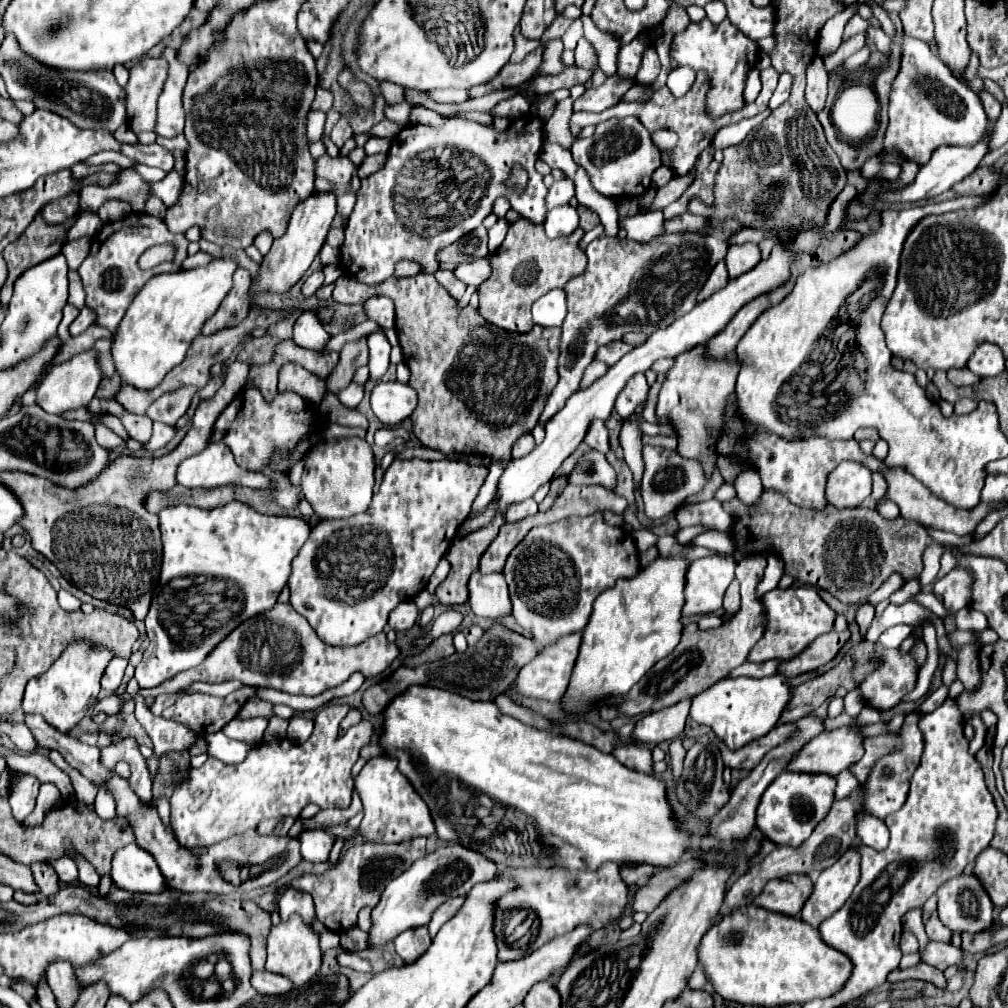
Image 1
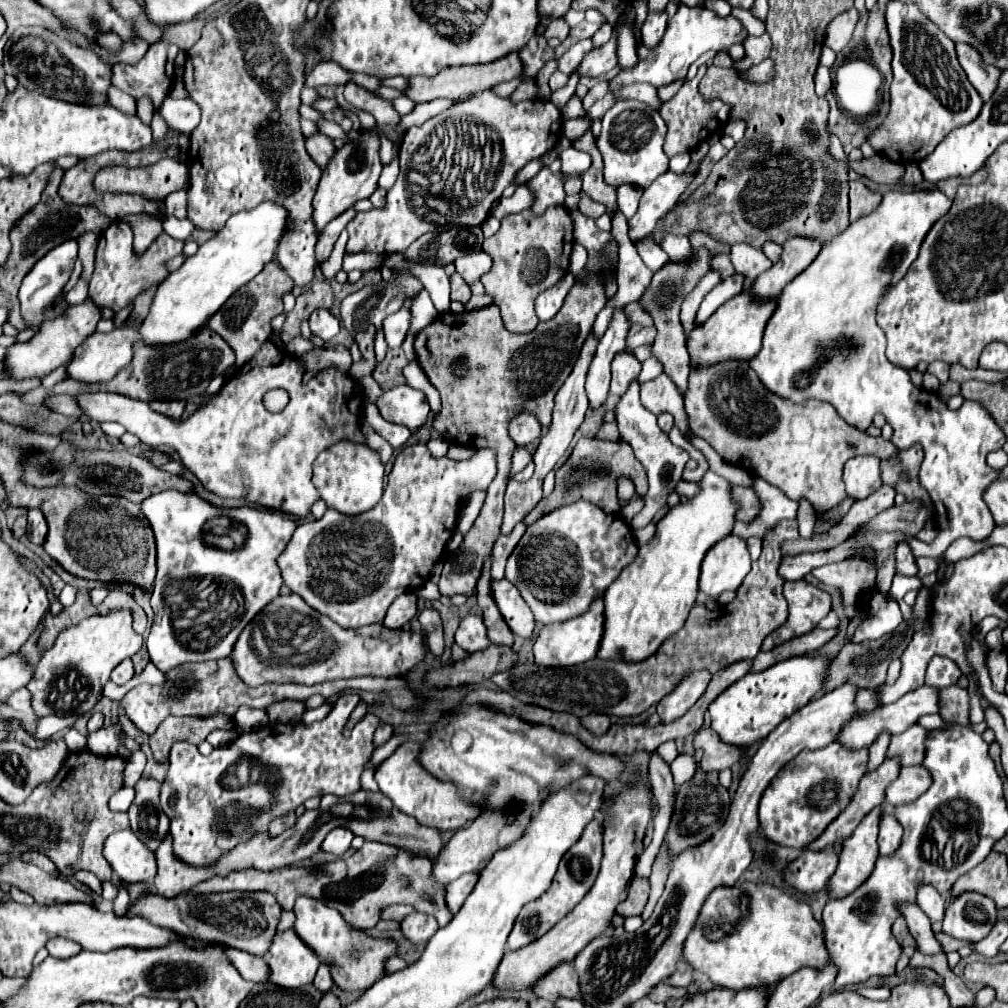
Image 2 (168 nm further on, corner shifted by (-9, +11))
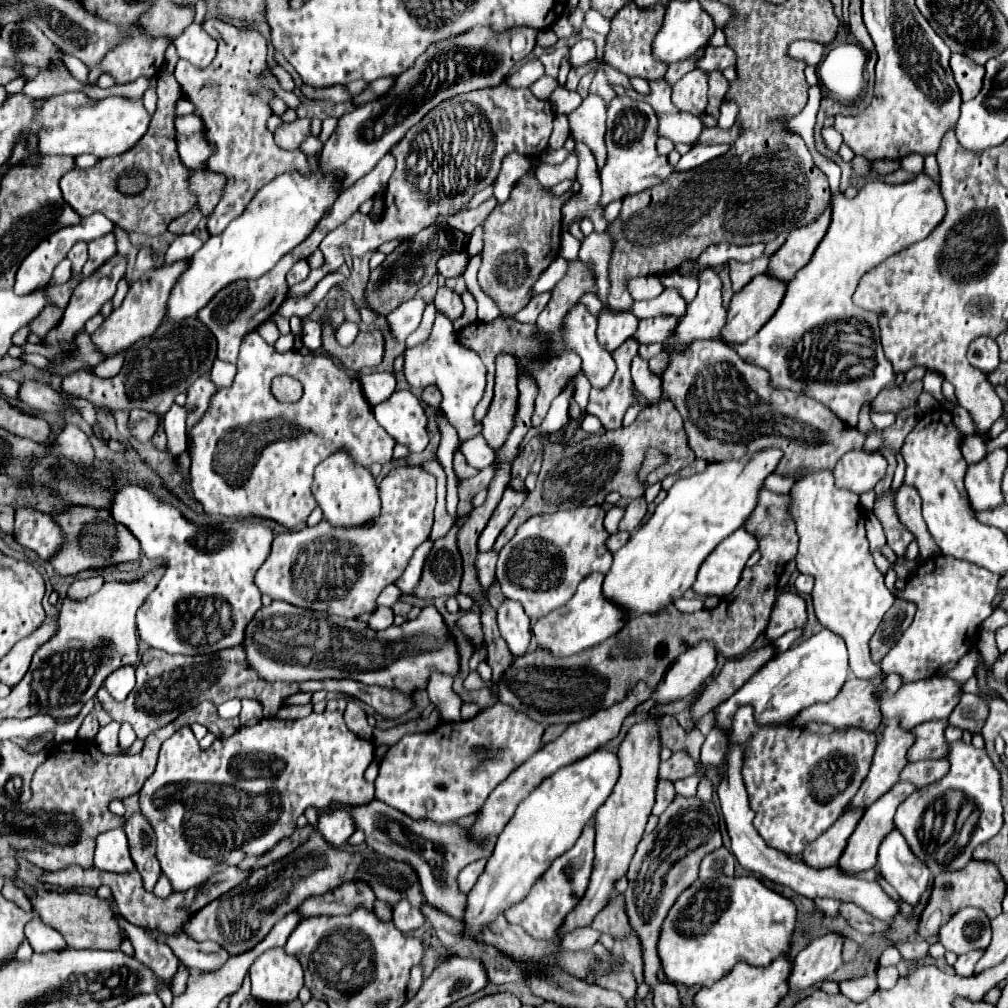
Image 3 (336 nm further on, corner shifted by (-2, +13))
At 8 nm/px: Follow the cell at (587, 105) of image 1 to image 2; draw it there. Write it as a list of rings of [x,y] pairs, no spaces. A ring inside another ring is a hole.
[[[679,5],[677,13],[669,19],[667,23],[667,31],[663,35],[663,41],[659,41],[659,45],[655,49],[647,49],[647,47],[639,47],[637,55],[639,61],[633,69],[623,69],[613,81],[611,87],[617,85],[627,85],[627,83],[651,83],[655,87],[661,85],[669,85],[675,79],[683,79],[687,75],[687,69],[691,63],[697,61],[697,57],[701,57],[707,51],[727,51],[733,43],[743,43],[747,31],[741,25],[739,19],[735,17],[719,17],[717,13],[713,13],[711,9],[697,5],[697,7],[689,7],[689,5]]]

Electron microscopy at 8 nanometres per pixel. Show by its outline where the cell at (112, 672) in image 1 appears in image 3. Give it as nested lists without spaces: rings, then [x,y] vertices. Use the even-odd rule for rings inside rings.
[[[122,665],[112,675],[108,675],[108,679],[104,681],[104,687],[108,689],[108,693],[114,699],[122,701],[134,689],[134,683],[136,683],[136,679],[134,679],[134,667],[132,665]]]

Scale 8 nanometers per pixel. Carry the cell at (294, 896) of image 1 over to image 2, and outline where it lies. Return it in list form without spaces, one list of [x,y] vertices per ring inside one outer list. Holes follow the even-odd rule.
[[[299,897],[295,903],[295,933],[299,933],[301,941],[307,943],[307,947],[317,953],[319,961],[329,965],[333,983],[343,989],[345,993],[365,993],[379,977],[385,977],[385,963],[391,957],[397,957],[397,943],[393,939],[381,939],[381,937],[369,937],[363,929],[355,929],[353,925],[347,925],[343,917],[337,913],[337,909],[331,909],[323,905],[321,901]]]

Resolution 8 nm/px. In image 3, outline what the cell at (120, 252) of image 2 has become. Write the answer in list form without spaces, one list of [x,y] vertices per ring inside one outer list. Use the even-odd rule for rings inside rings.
[[[114,233],[102,235],[100,239],[94,239],[88,243],[88,261],[84,265],[84,275],[94,275],[98,267],[102,267],[108,259],[116,255],[116,237]]]

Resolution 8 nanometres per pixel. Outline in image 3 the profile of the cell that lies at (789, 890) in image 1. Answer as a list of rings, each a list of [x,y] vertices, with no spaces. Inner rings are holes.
[[[850,809],[846,811],[824,835],[820,835],[816,841],[812,841],[804,853],[802,859],[808,867],[832,867],[838,863],[838,857],[842,855],[848,837],[852,835],[858,819],[862,817],[862,809]]]

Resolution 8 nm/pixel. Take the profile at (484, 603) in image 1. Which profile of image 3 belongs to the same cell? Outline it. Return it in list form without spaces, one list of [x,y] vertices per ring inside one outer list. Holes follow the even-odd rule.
[[[512,599],[502,601],[502,605],[498,607],[498,629],[506,639],[514,657],[520,657],[526,653],[532,637],[530,619],[518,601],[512,601]]]

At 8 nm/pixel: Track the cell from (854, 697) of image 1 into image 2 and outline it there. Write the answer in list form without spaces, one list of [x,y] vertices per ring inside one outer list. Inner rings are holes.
[[[921,685],[919,689],[913,689],[911,693],[905,693],[899,701],[895,701],[891,705],[883,705],[883,707],[879,707],[875,711],[869,711],[869,713],[863,713],[863,715],[855,717],[855,721],[851,721],[847,725],[847,729],[841,731],[837,743],[841,743],[845,747],[851,747],[851,749],[869,747],[883,729],[887,729],[893,735],[899,735],[899,733],[907,731],[911,725],[917,725],[919,717],[931,715],[931,713],[939,713],[939,689]]]

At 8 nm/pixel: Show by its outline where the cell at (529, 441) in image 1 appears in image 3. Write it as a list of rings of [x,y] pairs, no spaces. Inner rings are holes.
[[[510,355],[496,359],[496,387],[488,415],[482,421],[482,435],[492,449],[508,439],[518,409],[518,367]]]

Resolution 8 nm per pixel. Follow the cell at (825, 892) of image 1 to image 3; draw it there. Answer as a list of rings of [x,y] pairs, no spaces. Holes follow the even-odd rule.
[[[896,783],[886,795],[882,795],[878,801],[874,801],[874,803],[864,811],[862,819],[858,821],[854,833],[852,833],[850,839],[848,839],[848,845],[846,845],[844,853],[842,853],[840,859],[838,859],[838,869],[840,869],[842,873],[856,875],[856,873],[866,871],[866,869],[872,869],[872,867],[876,865],[878,847],[880,847],[884,835],[886,835],[888,831],[892,831],[892,827],[894,827],[892,817],[894,817],[894,813],[896,813],[896,807],[898,807],[898,803],[902,803],[914,789],[916,789],[916,787],[912,787],[912,785],[908,785],[908,783]]]

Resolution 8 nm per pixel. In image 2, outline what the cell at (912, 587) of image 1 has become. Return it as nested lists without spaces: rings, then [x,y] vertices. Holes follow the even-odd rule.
[[[919,557],[917,565],[919,565],[919,577],[925,577],[925,575],[935,573],[939,569],[939,561],[931,559],[931,557]]]

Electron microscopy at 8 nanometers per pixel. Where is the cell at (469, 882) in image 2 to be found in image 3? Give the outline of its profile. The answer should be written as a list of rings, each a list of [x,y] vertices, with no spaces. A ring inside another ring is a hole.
[[[478,859],[460,871],[460,875],[458,875],[458,891],[460,893],[466,895],[472,889],[472,883],[476,883],[476,875],[480,875],[480,871],[484,869],[484,863],[486,863],[486,859]]]

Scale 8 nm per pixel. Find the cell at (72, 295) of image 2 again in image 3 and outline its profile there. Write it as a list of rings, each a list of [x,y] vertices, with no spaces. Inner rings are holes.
[[[78,243],[70,253],[68,253],[68,259],[72,261],[72,279],[76,279],[78,283],[84,279],[82,275],[82,267],[86,263],[86,243]]]

